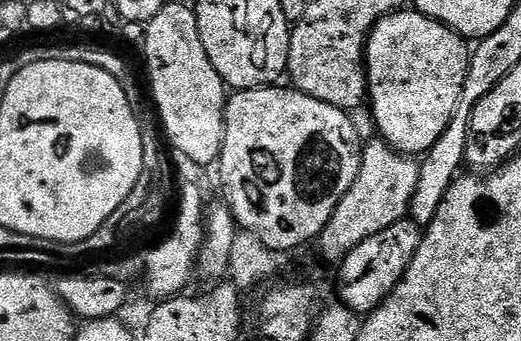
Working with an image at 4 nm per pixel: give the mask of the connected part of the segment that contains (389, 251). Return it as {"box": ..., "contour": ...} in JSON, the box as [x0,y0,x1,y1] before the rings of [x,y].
{"box":[340,219,422,315],"contour":[[[406,219],[387,227],[387,231],[379,231],[379,235],[371,235],[371,239],[363,239],[363,243],[359,243],[359,247],[352,249],[340,262],[340,304],[355,310],[358,315],[373,313],[403,279],[411,259],[415,259],[415,251],[419,251],[422,236],[422,226],[412,219]]]}

